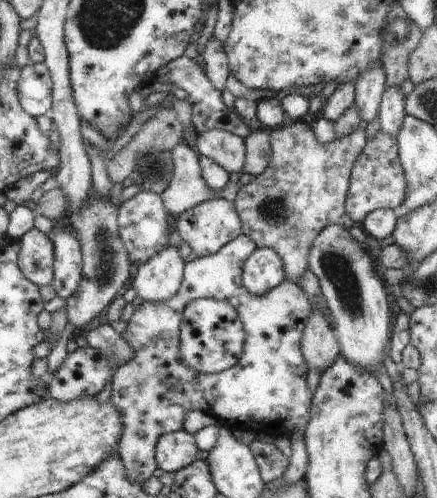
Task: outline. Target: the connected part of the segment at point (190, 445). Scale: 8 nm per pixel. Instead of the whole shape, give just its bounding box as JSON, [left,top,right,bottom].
[156,429,199,474]

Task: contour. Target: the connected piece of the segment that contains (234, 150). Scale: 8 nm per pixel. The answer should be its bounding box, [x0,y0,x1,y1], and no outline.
[194,129,245,174]

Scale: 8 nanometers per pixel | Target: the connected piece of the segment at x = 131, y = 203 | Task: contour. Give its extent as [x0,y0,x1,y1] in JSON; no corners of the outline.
[118,191,174,266]

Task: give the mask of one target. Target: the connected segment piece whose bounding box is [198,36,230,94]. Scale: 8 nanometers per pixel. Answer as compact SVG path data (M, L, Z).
M211 36L205 44L205 50L203 50L203 54L198 56L198 60L209 85L220 94L225 89L225 82L230 71L227 58L222 50L222 42L213 37Z

